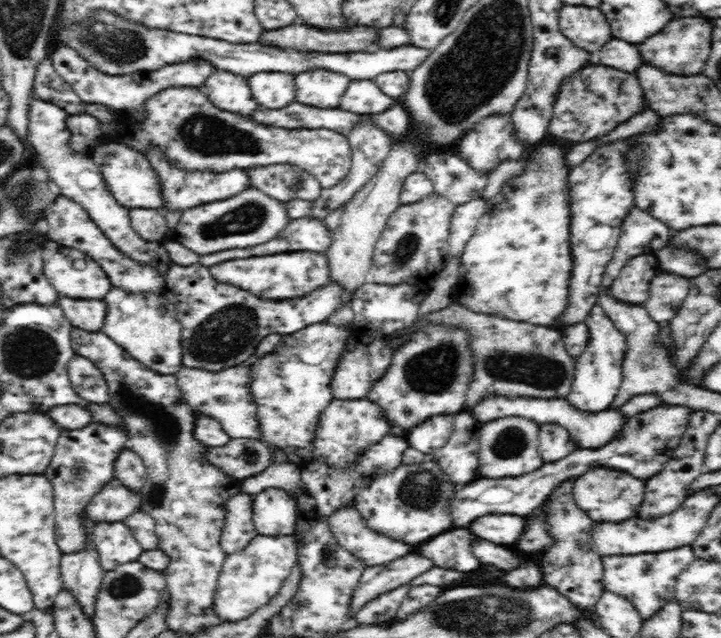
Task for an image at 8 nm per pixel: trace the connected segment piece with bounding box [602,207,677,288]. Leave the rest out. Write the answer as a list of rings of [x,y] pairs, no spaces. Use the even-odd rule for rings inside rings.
[[[630,209],[622,221],[616,251],[602,276],[602,288],[609,287],[618,278],[626,262],[639,255],[654,255],[666,247],[676,233],[645,210]]]

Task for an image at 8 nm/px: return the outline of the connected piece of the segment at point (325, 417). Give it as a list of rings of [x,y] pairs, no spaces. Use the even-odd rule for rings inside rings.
[[[338,400],[330,403],[320,416],[316,426],[316,438],[312,438],[314,445],[314,458],[336,467],[336,469],[349,467],[357,456],[369,446],[379,443],[385,436],[400,433],[394,425],[390,425],[386,413],[380,406],[370,400]]]

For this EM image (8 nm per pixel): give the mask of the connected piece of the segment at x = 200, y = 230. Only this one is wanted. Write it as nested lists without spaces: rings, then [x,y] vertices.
[[[248,188],[240,194],[186,209],[176,228],[167,228],[164,240],[178,242],[199,256],[210,252],[246,248],[276,238],[290,222],[286,205],[260,190]]]

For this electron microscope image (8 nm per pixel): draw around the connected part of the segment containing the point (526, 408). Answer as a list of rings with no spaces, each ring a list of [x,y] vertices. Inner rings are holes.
[[[506,396],[484,397],[475,405],[472,405],[469,411],[481,424],[506,417],[527,418],[538,424],[558,424],[571,434],[572,440],[576,442],[576,445],[580,449],[597,449],[607,445],[628,420],[619,408],[608,408],[597,413],[588,413],[568,404],[566,398],[549,399],[544,396],[514,398]]]

